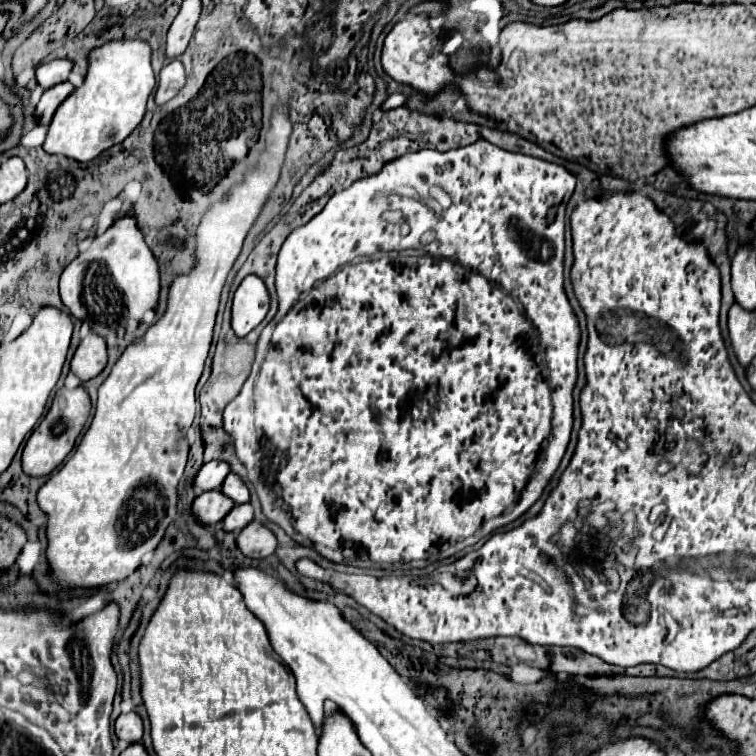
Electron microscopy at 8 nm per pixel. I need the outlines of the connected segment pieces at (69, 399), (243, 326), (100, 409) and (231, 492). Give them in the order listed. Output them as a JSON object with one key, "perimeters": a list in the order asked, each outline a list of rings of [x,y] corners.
{"perimeters":[[[[79,385],[75,389],[61,387],[53,397],[53,403],[51,403],[47,415],[43,417],[43,421],[37,425],[37,429],[31,433],[29,441],[25,443],[23,471],[31,477],[45,477],[57,465],[61,465],[61,461],[73,449],[75,439],[79,437],[79,433],[81,433],[81,429],[89,417],[89,411],[91,411],[91,401],[89,401],[89,395],[87,395],[83,385]]],[[[247,275],[233,297],[233,331],[245,337],[253,331],[269,311],[269,291],[263,279]]],[[[279,105],[275,107],[275,113],[273,113],[273,119],[271,119],[271,129],[269,129],[269,135],[267,135],[267,149],[261,153],[261,161],[259,165],[247,173],[245,181],[237,187],[233,187],[233,191],[229,193],[229,197],[223,201],[223,203],[215,203],[207,213],[205,217],[201,219],[201,225],[197,229],[197,265],[193,269],[193,273],[189,275],[181,275],[173,281],[171,289],[169,289],[169,305],[167,305],[167,313],[153,325],[149,327],[149,331],[145,333],[143,339],[137,339],[135,343],[131,343],[125,353],[121,355],[121,359],[115,363],[111,375],[103,381],[103,385],[99,387],[99,399],[97,399],[97,409],[95,409],[95,417],[87,429],[87,433],[83,435],[81,443],[77,445],[77,451],[71,455],[71,459],[67,459],[67,463],[63,465],[63,469],[59,469],[57,475],[51,475],[45,485],[37,491],[37,505],[39,509],[47,515],[47,563],[49,563],[49,575],[53,581],[57,581],[59,585],[63,587],[71,587],[71,589],[103,589],[111,583],[119,583],[123,579],[127,579],[137,567],[141,567],[143,559],[147,555],[151,555],[157,545],[161,543],[161,539],[165,537],[165,531],[169,527],[169,523],[173,521],[173,517],[177,515],[177,509],[179,509],[179,497],[177,497],[177,489],[179,489],[179,483],[181,483],[181,477],[183,477],[183,471],[185,471],[185,465],[187,465],[187,455],[189,455],[189,443],[187,443],[187,429],[191,427],[193,423],[193,417],[195,417],[195,385],[201,377],[201,371],[203,371],[203,363],[207,359],[207,353],[209,353],[209,345],[211,345],[211,335],[213,335],[213,325],[215,325],[215,315],[217,315],[217,307],[219,307],[219,297],[221,297],[221,289],[223,289],[223,283],[227,279],[227,273],[229,269],[233,267],[239,251],[241,251],[241,245],[243,245],[243,239],[247,235],[247,231],[251,229],[253,221],[257,219],[261,207],[265,205],[271,189],[275,187],[277,179],[279,179],[279,171],[281,171],[281,165],[283,165],[283,157],[285,157],[285,151],[287,151],[287,139],[289,139],[289,133],[291,133],[291,121],[287,117],[289,109],[287,105]]],[[[235,473],[227,475],[221,491],[227,497],[231,497],[235,503],[247,503],[249,501],[249,487],[247,487],[247,483],[239,475],[235,475]]]]}

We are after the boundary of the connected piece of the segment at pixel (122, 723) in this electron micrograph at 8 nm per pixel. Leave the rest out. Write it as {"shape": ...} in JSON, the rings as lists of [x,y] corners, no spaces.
{"shape":[[[127,713],[127,715],[119,715],[119,719],[115,721],[115,735],[117,739],[123,739],[127,743],[139,743],[143,737],[143,723],[141,717],[137,713]]]}

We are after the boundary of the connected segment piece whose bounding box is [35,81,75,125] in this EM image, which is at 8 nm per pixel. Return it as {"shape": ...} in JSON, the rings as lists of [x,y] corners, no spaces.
{"shape":[[[63,81],[59,85],[53,85],[51,89],[47,89],[35,109],[35,117],[39,119],[41,125],[49,125],[49,121],[53,119],[55,109],[61,105],[61,101],[65,101],[65,97],[69,97],[69,93],[73,93],[73,85],[69,81]]]}

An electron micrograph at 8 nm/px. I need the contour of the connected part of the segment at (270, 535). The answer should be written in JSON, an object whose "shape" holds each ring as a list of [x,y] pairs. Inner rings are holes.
{"shape":[[[253,521],[245,529],[239,531],[237,547],[241,549],[243,555],[247,555],[251,559],[263,559],[263,557],[269,557],[275,553],[277,537],[269,527],[265,527],[259,521]]]}

